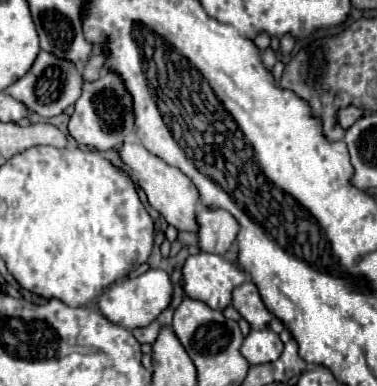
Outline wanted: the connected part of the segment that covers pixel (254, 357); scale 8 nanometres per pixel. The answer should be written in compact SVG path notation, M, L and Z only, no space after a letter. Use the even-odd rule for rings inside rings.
M271 329L251 331L241 345L241 355L249 361L249 365L263 365L277 361L281 353L283 353L283 341Z

